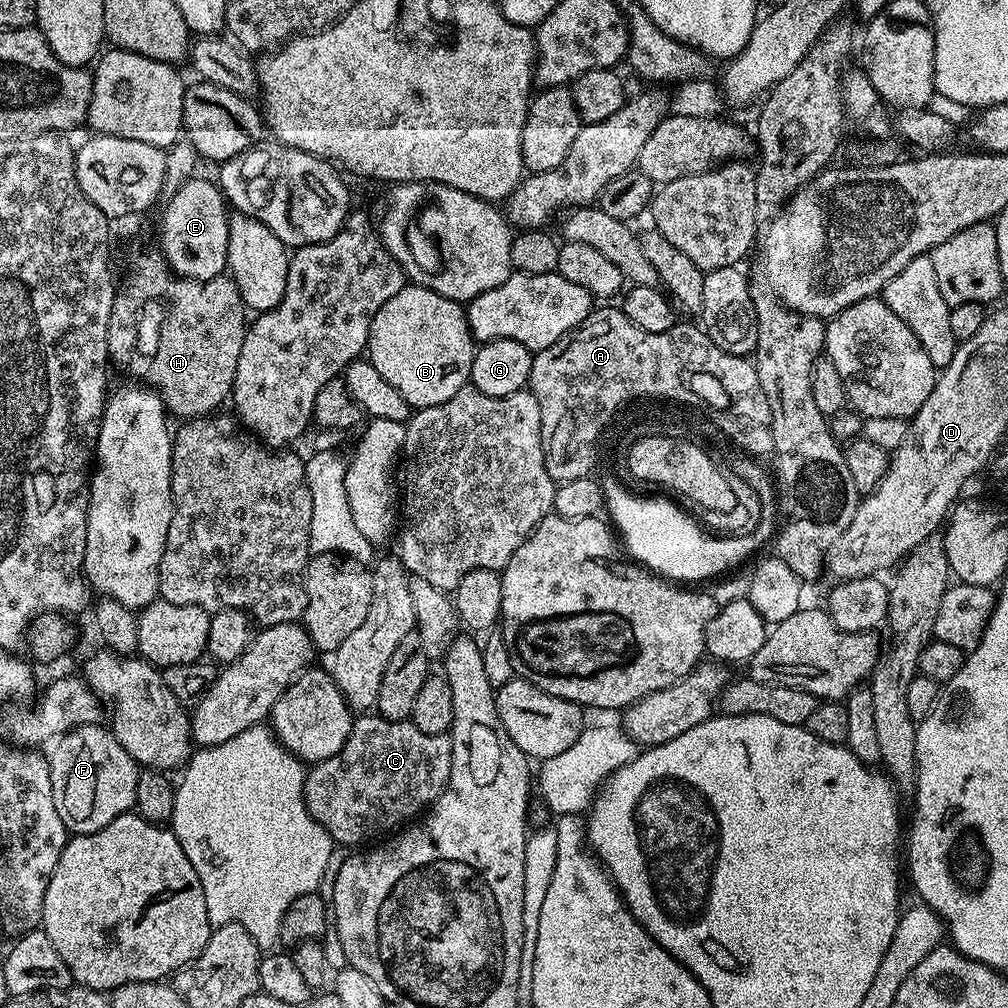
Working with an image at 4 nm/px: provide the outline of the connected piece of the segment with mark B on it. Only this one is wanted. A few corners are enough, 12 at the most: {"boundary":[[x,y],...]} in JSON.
{"boundary":[[409,283],[366,349],[409,409],[469,383],[465,305]]}

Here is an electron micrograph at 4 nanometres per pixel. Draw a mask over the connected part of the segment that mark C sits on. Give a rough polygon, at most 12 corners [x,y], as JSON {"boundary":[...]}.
{"boundary":[[357,715],[307,769],[306,810],[337,845],[419,817],[451,735]]}

